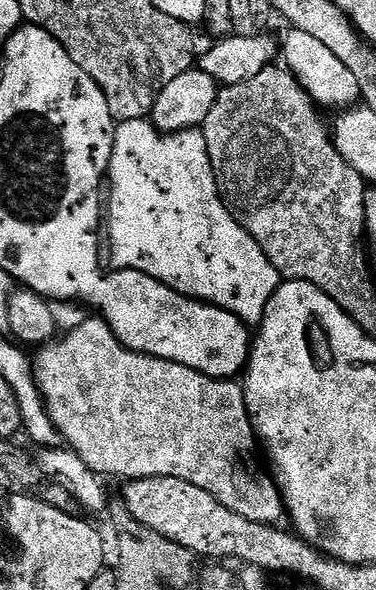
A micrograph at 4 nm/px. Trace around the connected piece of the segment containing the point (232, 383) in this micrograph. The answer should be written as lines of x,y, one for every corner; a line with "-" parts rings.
90,317
73,327
63,339
46,343
33,358
35,383
47,405
48,416
59,429
60,439
81,456
94,474
122,480
157,476
189,480
189,484
205,488
209,496
217,496
225,508
237,512
237,516
245,516
245,520
282,523
283,496
274,477
263,474
255,459
257,435
247,414
242,385
235,380
210,378
193,368
185,368
185,364
138,354
123,344
102,318

